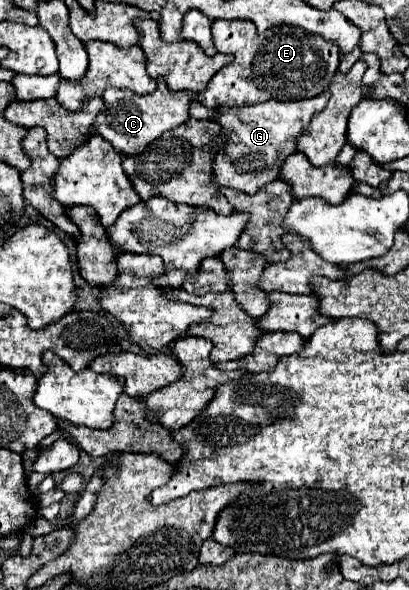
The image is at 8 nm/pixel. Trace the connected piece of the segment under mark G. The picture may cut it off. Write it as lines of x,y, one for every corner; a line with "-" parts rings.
324,90
320,96
300,102
264,102
244,108
218,108
218,124
228,136
226,148
216,156
216,182
220,186
236,188
248,194
260,192
266,184
280,178
284,160
298,150
298,136
310,126
312,116
324,110
330,92

